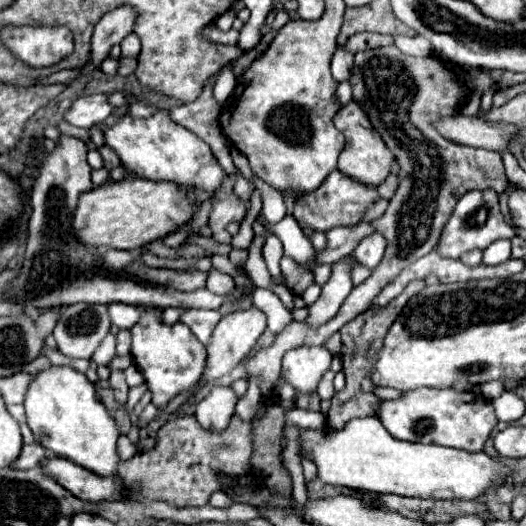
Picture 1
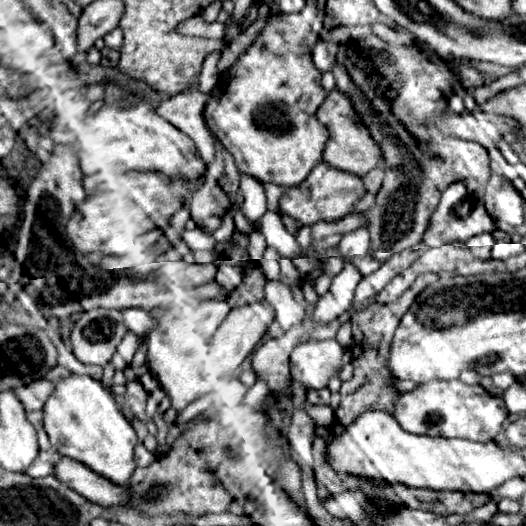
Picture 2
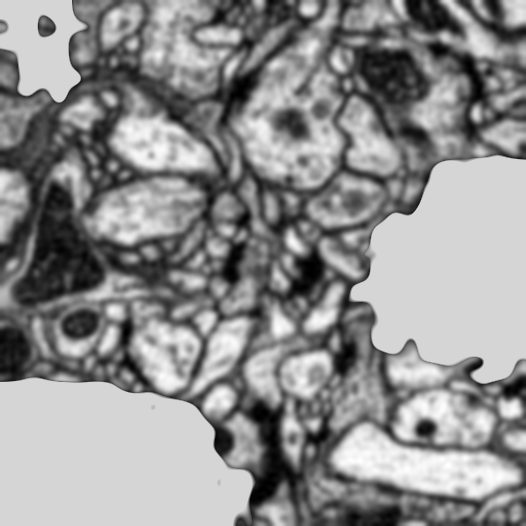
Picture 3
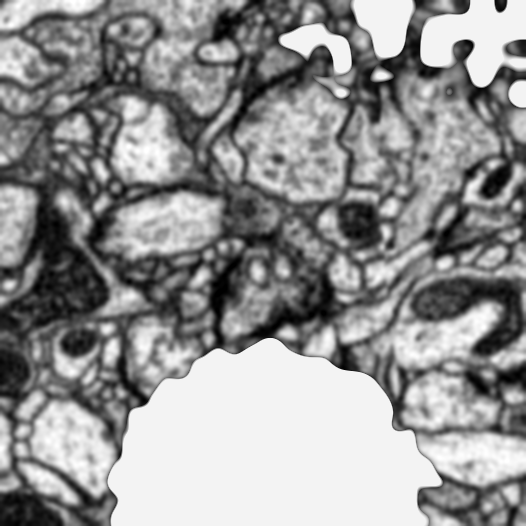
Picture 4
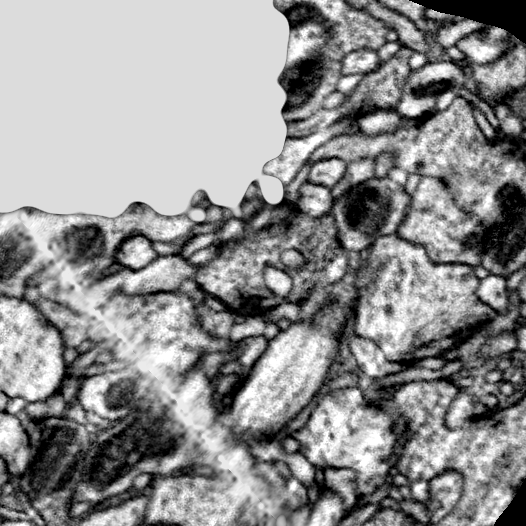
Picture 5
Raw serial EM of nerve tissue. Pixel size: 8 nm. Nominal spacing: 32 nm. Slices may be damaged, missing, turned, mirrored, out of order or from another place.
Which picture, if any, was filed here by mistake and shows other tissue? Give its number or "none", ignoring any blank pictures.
none

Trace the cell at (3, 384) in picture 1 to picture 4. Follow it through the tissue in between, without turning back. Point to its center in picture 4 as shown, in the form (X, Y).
(35, 399)

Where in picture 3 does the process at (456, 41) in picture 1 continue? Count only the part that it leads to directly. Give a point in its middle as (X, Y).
(418, 2)

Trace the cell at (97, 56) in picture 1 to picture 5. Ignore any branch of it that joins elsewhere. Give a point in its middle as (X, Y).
(446, 487)

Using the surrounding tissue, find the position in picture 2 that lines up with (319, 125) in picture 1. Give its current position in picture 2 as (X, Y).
(301, 118)

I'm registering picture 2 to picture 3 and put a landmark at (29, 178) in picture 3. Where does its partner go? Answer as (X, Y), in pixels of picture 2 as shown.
(19, 186)

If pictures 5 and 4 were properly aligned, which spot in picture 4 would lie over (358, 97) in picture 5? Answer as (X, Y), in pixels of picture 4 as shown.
(459, 241)

